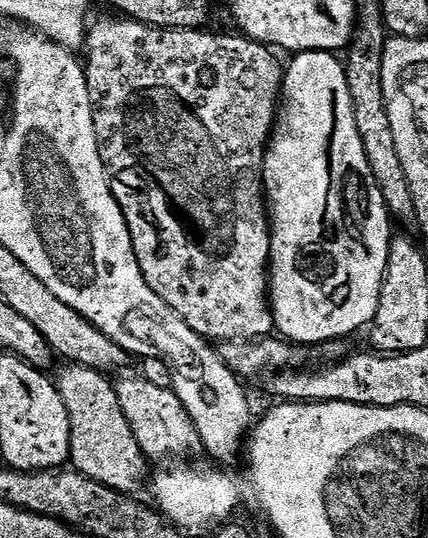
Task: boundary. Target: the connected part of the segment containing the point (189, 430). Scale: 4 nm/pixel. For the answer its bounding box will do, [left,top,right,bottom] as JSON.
[116,375,203,463]

